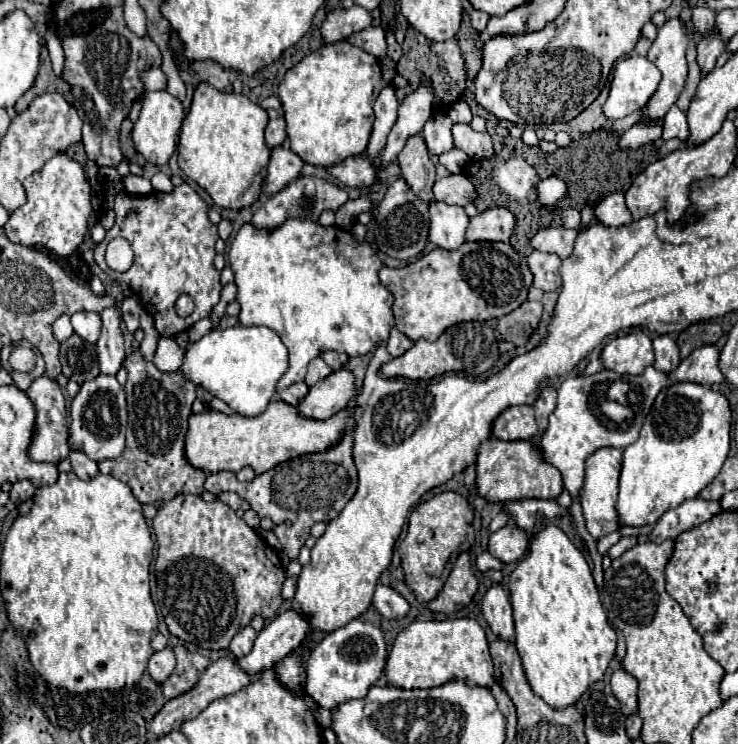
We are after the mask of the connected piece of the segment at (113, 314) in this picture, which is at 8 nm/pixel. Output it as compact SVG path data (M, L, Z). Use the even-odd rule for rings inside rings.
M109 307L101 313L101 319L103 319L103 331L97 341L101 373L117 375L117 371L123 367L123 361L125 361L123 335L119 329L119 313L115 307Z

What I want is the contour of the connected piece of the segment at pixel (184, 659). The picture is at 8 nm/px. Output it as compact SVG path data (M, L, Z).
M177 645L173 649L173 653L175 653L175 659L177 659L175 671L161 685L165 699L173 699L173 697L179 697L179 695L191 691L195 687L195 683L199 681L201 673L211 663L211 659L207 659L205 655L199 655L195 651L187 651L183 645Z

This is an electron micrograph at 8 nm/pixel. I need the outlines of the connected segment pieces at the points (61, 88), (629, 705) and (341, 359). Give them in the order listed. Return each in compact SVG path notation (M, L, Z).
M41 47L41 67L39 67L37 81L35 81L33 87L31 87L31 89L29 89L19 101L17 101L15 111L17 111L17 113L27 111L29 103L31 103L35 97L43 95L43 93L59 93L59 95L65 97L67 103L73 103L71 87L69 87L61 77L57 77L57 75L53 73L53 69L51 69L51 59L49 59L49 51L47 51L47 47Z
M617 669L611 677L611 689L621 703L621 713L625 717L637 713L637 679L633 675L625 669Z
M323 351L321 357L323 357L323 361L325 361L333 371L341 369L341 367L347 363L347 355L345 355L345 353L337 353L337 351Z

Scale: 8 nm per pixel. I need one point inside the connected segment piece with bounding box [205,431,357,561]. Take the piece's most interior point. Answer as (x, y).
(312, 488)

